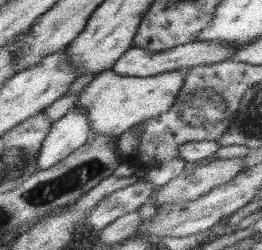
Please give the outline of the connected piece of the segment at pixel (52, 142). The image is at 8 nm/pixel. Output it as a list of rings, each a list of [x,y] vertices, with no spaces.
[[[80,109],[68,111],[64,117],[51,123],[50,132],[44,138],[36,160],[39,169],[48,169],[62,159],[68,158],[72,151],[87,143],[91,134],[86,115]]]

